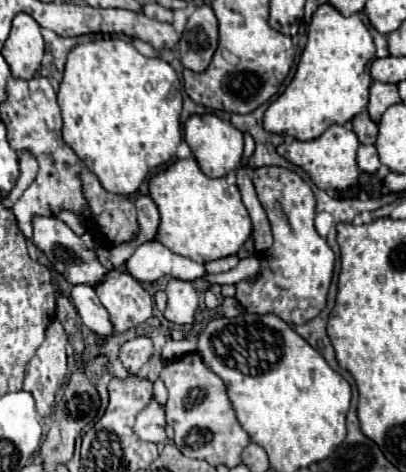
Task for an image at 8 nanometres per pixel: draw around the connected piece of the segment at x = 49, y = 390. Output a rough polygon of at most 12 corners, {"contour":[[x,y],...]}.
{"contour":[[59,320],[27,362],[23,390],[49,416],[67,368],[67,334]]}

